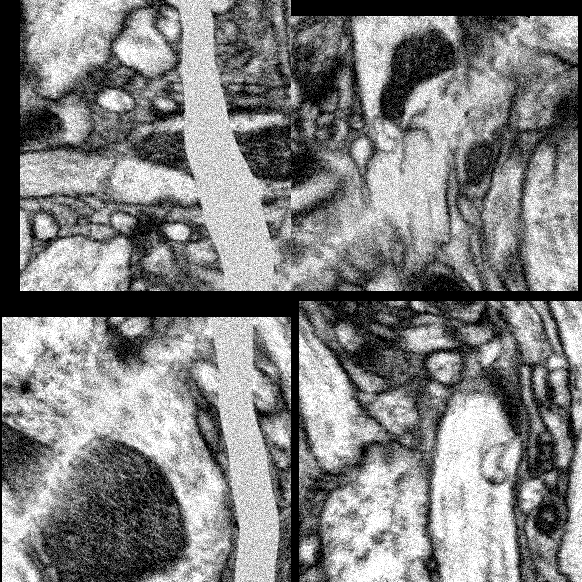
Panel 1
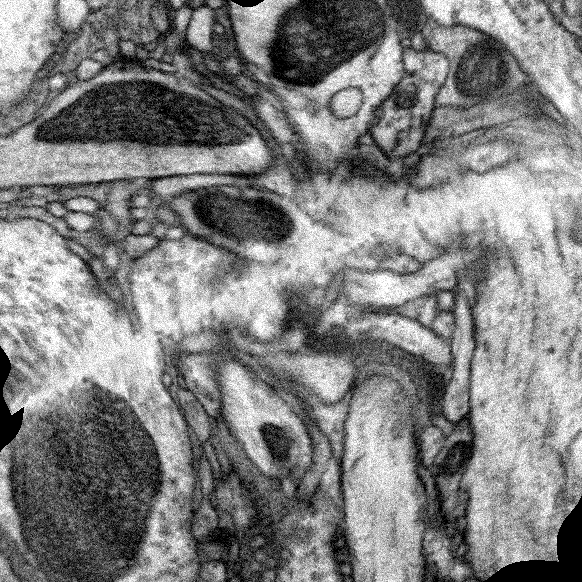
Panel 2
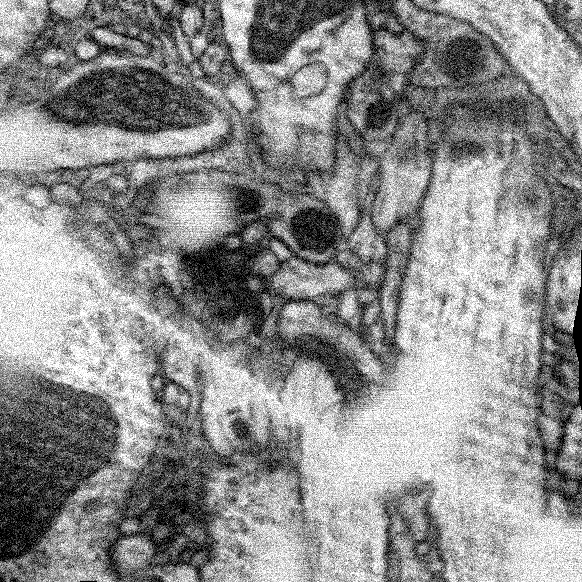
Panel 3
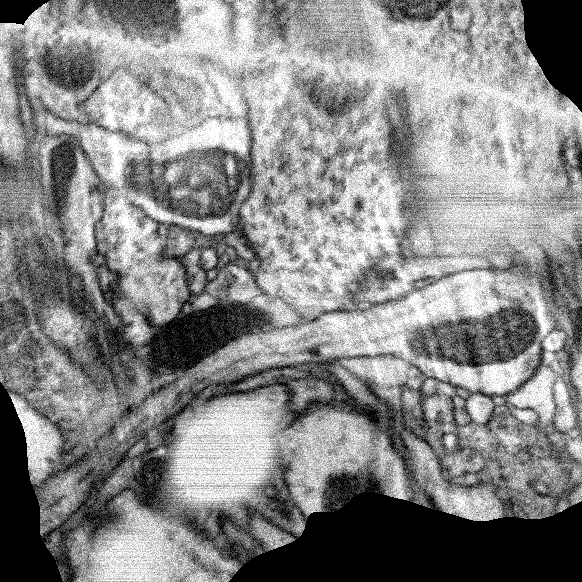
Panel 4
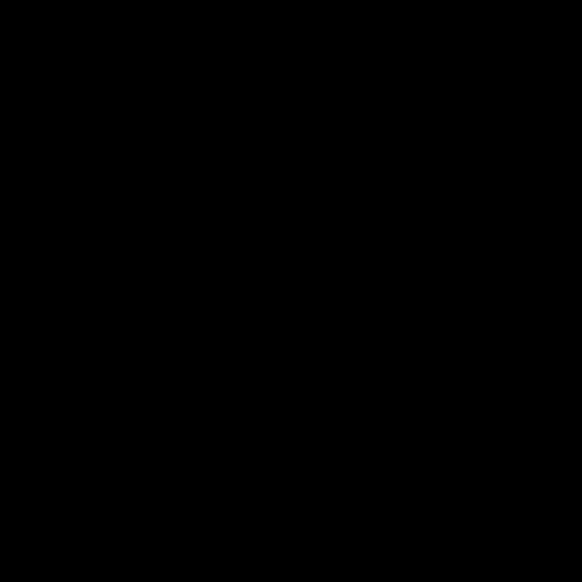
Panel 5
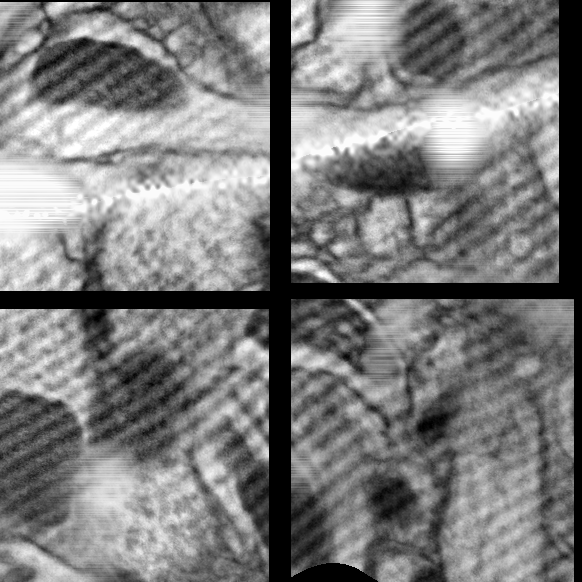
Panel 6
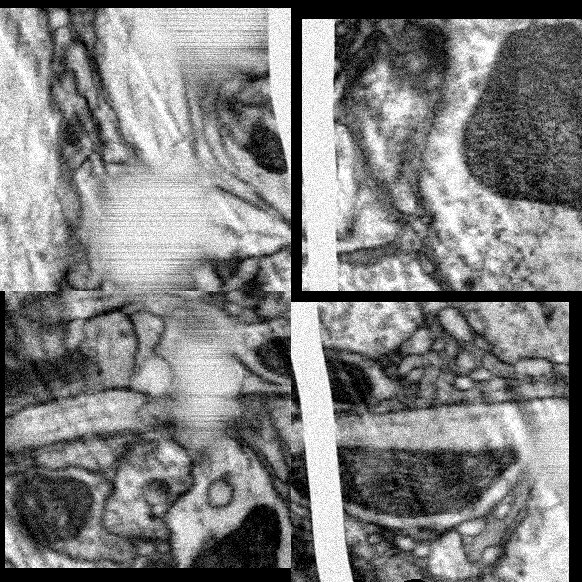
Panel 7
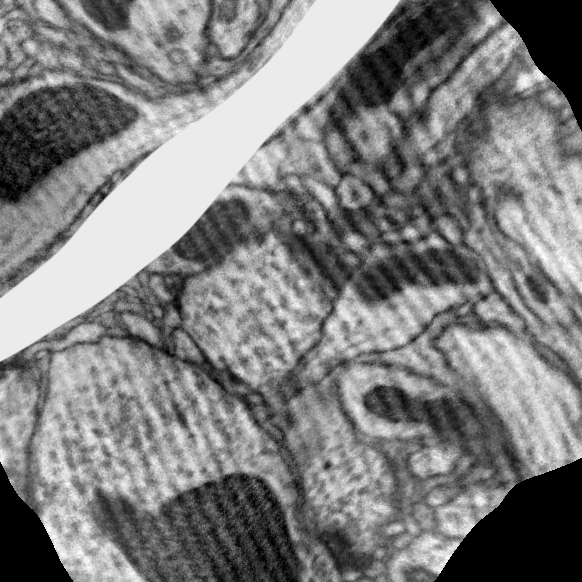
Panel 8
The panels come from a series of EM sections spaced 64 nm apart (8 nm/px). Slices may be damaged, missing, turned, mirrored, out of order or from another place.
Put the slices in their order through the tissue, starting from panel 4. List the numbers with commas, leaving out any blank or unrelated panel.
4, 6, 8, 7, 2, 3, 1

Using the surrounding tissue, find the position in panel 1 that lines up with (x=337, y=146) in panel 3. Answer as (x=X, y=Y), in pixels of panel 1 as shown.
(x=445, y=197)

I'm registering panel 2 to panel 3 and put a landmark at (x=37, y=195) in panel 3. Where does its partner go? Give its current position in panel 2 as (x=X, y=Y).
(x=53, y=204)

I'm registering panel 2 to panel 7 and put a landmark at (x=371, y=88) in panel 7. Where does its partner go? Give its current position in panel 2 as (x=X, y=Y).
(x=249, y=518)

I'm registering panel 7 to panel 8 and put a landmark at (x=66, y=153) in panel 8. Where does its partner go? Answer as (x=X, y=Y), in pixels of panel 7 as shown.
(x=403, y=456)

